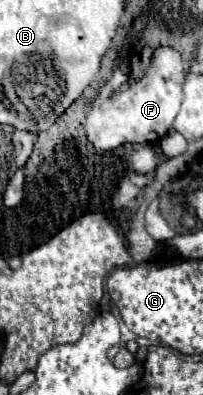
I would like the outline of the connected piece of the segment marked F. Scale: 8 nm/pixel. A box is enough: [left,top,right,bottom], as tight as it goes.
[85,46,185,152]

